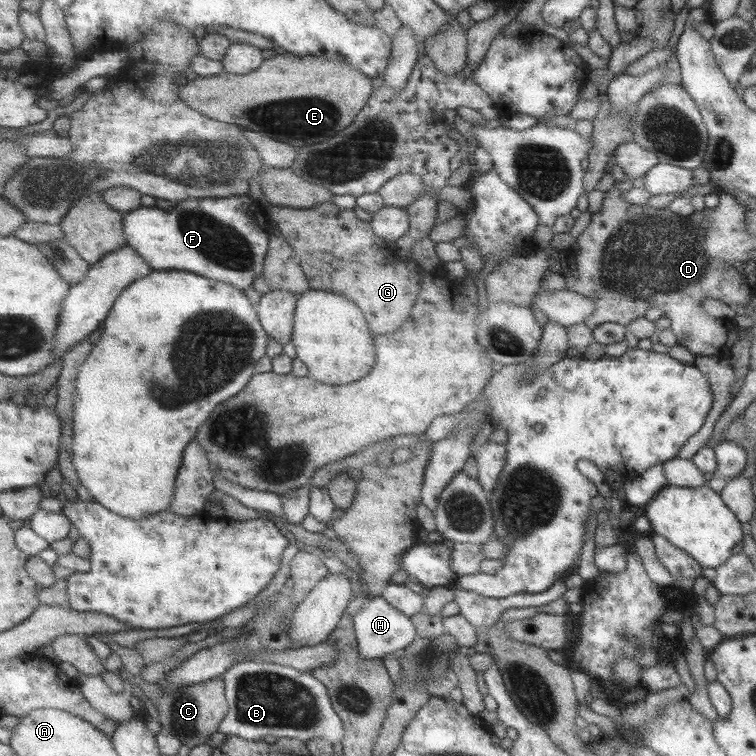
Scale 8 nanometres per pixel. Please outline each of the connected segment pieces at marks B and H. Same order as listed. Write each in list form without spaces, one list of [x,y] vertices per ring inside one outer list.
[[[246,660],[237,662],[237,665],[227,670],[223,675],[223,680],[226,685],[226,698],[229,701],[230,712],[221,722],[219,733],[237,735],[252,741],[285,737],[304,741],[310,738],[324,738],[331,744],[337,744],[337,742],[342,744],[345,736],[343,721],[333,707],[327,686],[311,672],[300,672],[297,668],[273,662]]]
[[[382,595],[375,597],[369,604],[366,604],[363,610],[354,616],[354,619],[363,660],[381,659],[383,656],[391,653],[399,654],[409,644],[416,642],[416,638],[419,637],[412,617],[401,612]]]

